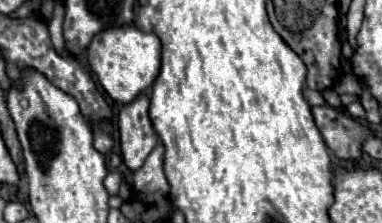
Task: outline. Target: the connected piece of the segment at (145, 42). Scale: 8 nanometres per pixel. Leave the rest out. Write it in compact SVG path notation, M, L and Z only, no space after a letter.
M136 25L102 29L88 45L88 63L96 73L100 85L114 101L130 103L136 95L140 95L154 83L160 71L160 43L154 33L146 33Z

